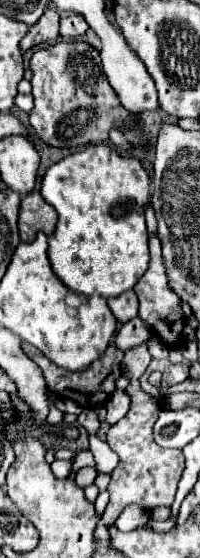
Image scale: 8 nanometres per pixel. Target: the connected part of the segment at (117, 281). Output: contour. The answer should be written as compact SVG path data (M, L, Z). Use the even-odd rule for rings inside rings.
M94 145L72 153L46 169L40 185L42 197L56 209L58 225L48 237L48 259L58 279L78 295L118 297L130 291L150 263L144 207L150 199L150 179L136 157L122 157L108 145Z

